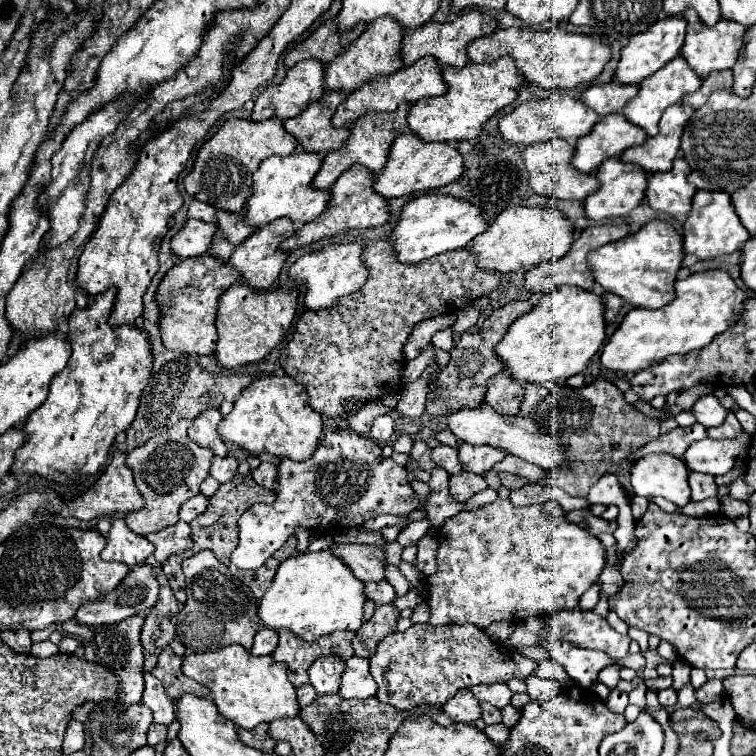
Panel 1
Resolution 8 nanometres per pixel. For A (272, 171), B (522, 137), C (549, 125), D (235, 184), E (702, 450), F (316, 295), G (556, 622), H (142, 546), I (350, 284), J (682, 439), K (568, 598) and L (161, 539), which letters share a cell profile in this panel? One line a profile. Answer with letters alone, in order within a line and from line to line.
A
B C
D
E
F I
G
H
J
K
L

